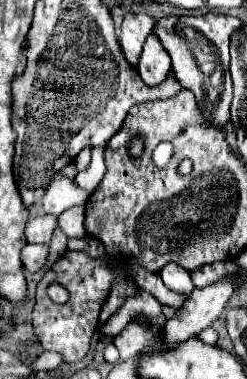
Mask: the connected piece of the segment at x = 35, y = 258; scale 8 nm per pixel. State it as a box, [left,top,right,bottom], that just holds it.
[22,244,48,272]

